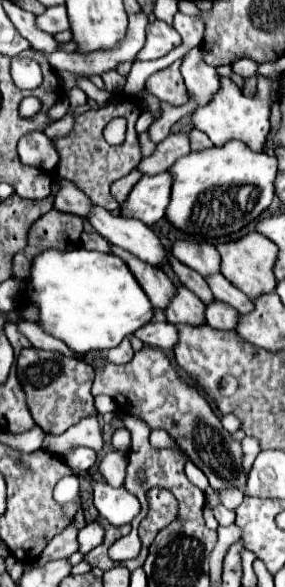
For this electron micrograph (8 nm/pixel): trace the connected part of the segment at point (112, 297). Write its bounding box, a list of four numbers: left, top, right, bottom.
[26,247,154,353]

